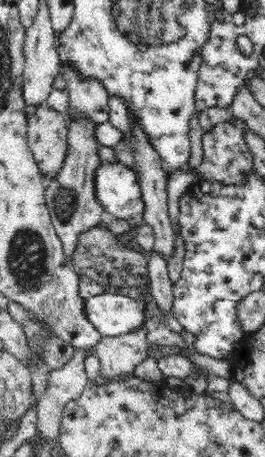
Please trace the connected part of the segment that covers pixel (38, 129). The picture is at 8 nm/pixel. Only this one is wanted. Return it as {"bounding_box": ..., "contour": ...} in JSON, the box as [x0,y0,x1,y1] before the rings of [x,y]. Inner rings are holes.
{"bounding_box":[28,104,69,181],"contour":[[[44,104],[28,117],[29,148],[47,181],[52,181],[64,165],[69,146],[68,126],[65,114]]]}

